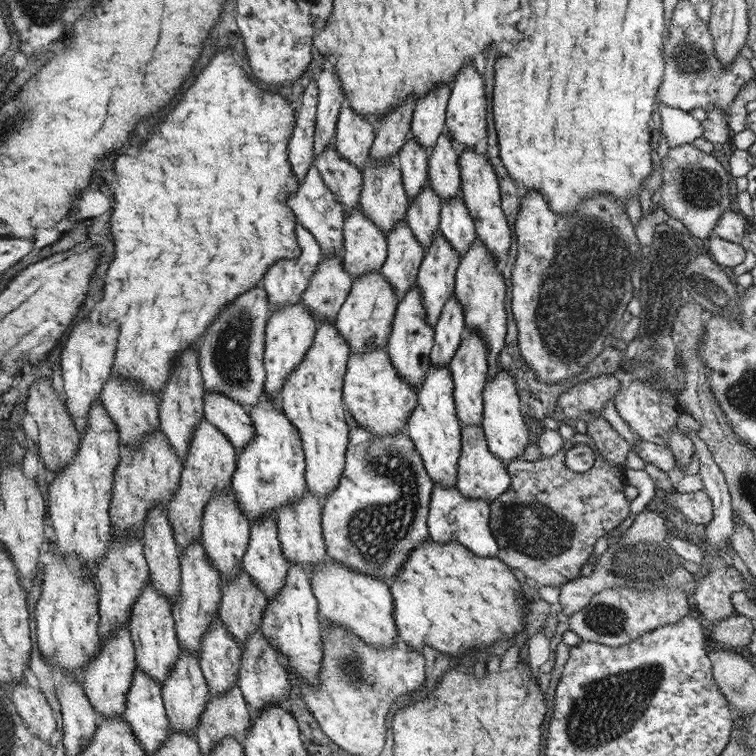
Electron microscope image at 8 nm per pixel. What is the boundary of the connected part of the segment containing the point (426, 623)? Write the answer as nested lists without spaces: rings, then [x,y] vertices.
[[[427,538],[427,542],[411,550],[411,556],[393,578],[393,582],[389,582],[389,588],[395,602],[393,618],[399,638],[419,652],[423,650],[423,646],[431,646],[435,652],[461,658],[463,654],[485,650],[493,642],[515,638],[515,634],[523,630],[521,624],[525,614],[525,602],[521,600],[519,582],[515,580],[515,576],[507,570],[503,560],[477,556],[459,542],[439,544]]]

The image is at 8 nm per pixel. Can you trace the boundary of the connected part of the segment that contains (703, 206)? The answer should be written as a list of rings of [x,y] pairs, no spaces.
[[[681,144],[669,148],[665,160],[661,160],[661,178],[663,184],[659,194],[655,196],[657,202],[663,204],[667,216],[681,220],[685,230],[693,236],[707,242],[713,228],[717,226],[719,218],[727,212],[729,206],[729,176],[723,166],[709,154],[695,150],[691,144]]]

